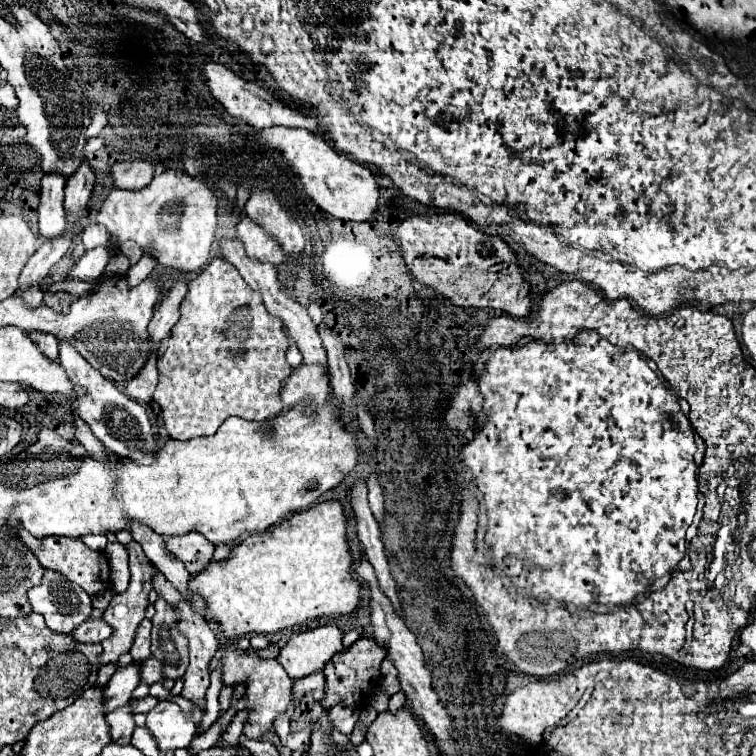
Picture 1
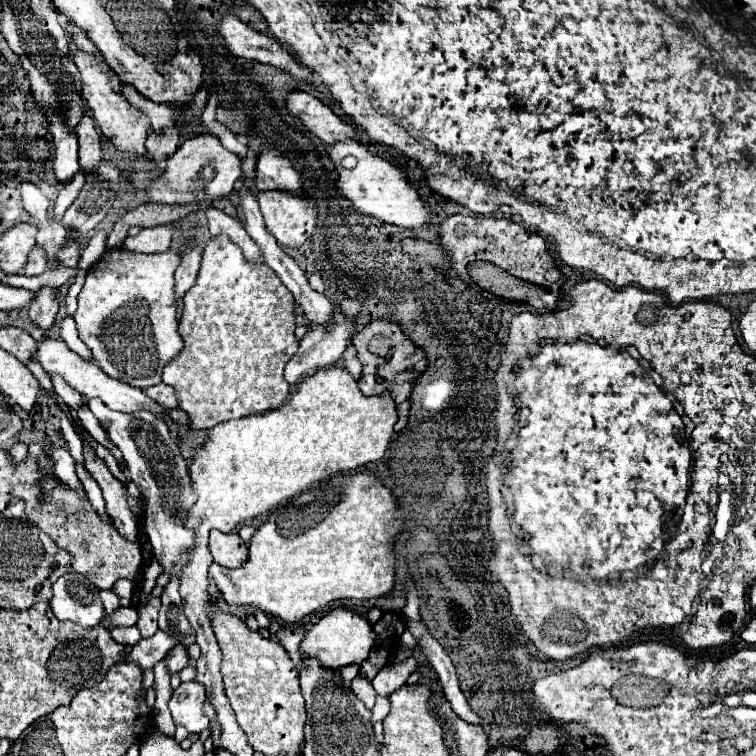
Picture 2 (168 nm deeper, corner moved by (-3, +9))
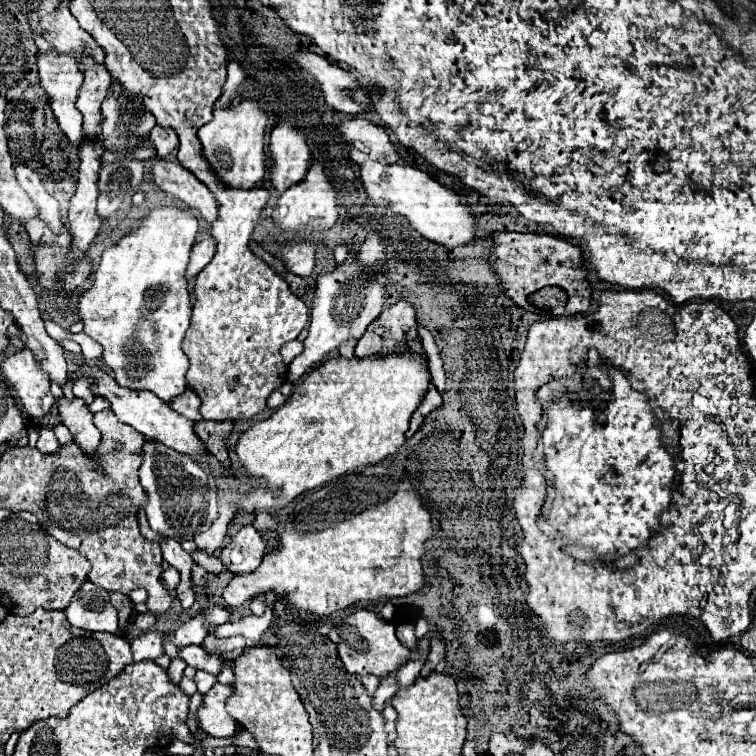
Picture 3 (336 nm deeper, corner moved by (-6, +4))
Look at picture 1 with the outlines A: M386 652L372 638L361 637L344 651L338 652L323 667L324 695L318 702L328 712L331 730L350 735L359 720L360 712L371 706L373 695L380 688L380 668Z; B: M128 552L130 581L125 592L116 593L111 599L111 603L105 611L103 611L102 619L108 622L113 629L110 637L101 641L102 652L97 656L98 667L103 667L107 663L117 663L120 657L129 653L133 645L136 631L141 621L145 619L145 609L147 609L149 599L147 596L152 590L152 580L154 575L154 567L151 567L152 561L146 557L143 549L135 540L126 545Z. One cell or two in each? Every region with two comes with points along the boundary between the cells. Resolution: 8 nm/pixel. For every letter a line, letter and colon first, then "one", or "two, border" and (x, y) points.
A: two, border (327, 711), (335, 703), (342, 703), (345, 706), (353, 705), (360, 711)
B: one

